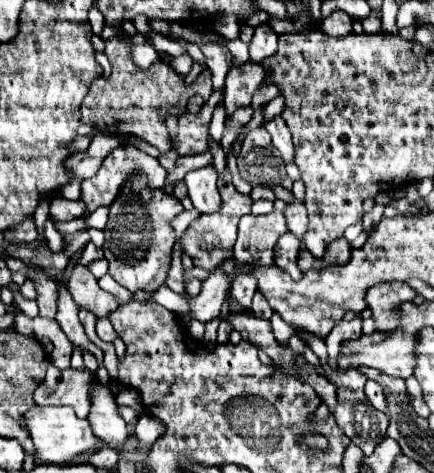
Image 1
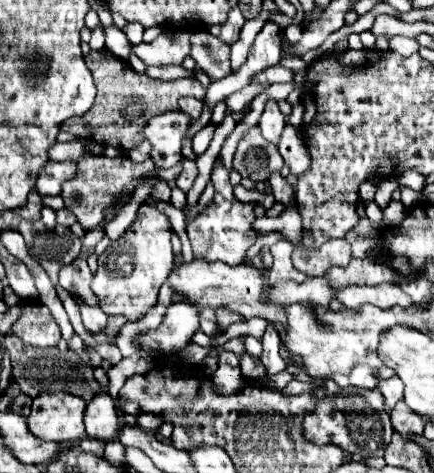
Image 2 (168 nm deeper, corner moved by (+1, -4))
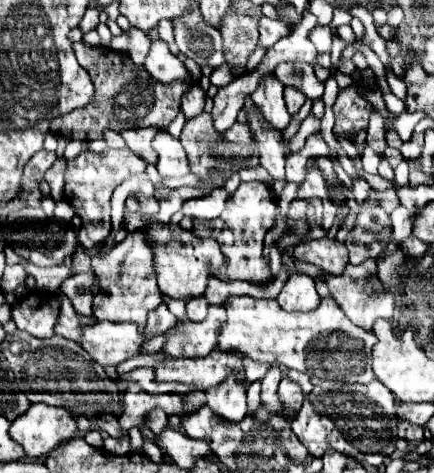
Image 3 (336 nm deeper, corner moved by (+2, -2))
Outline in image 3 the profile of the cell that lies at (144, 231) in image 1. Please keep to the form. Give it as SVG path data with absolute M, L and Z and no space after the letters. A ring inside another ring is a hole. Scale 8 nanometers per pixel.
M142 236L138 266L132 266L132 270L126 270L124 274L118 274L116 278L102 282L100 292L94 296L94 314L96 314L98 320L134 322L138 328L144 328L146 326L146 314L150 310L154 310L160 302L162 302L162 292L158 292L158 286L156 286L156 280L154 280L150 246L144 244L144 236Z

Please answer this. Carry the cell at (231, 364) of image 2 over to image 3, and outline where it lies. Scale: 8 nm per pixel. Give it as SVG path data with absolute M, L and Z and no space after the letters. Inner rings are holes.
M226 380L222 388L214 388L214 392L206 392L208 406L214 414L228 422L240 422L246 416L246 392L234 384L234 380Z

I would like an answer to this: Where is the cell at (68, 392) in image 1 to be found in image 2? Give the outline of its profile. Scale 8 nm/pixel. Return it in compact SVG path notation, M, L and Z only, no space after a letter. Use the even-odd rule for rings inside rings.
M65 390L41 392L31 404L31 414L27 418L29 430L39 438L55 442L85 438L83 406L83 398Z

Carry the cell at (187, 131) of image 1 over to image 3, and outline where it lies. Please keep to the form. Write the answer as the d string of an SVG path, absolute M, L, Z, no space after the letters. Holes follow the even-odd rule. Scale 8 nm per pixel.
M138 128L138 130L124 130L120 132L122 138L126 140L126 146L138 154L140 158L144 158L150 164L156 164L156 152L152 148L152 140L154 140L154 132L158 132L158 128Z

